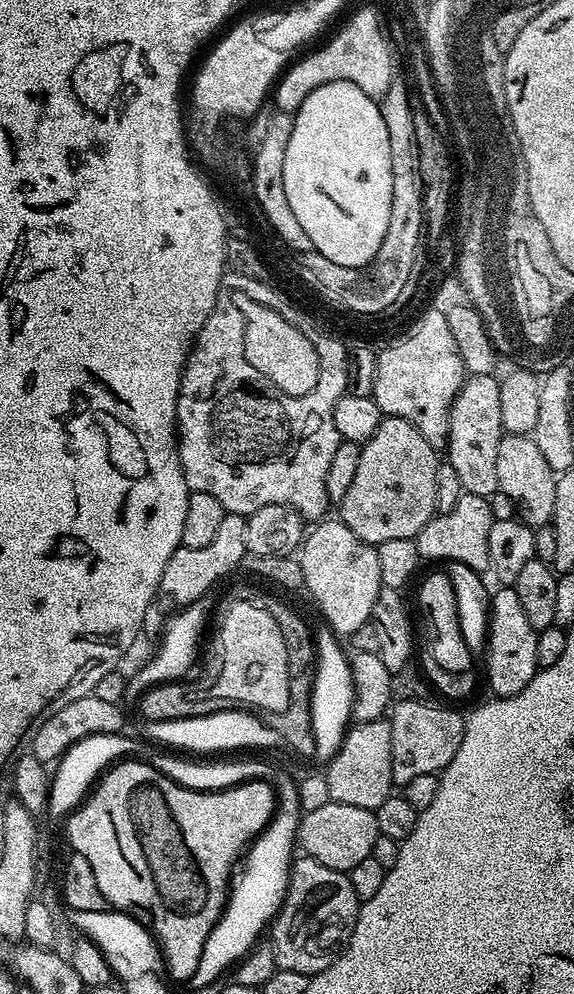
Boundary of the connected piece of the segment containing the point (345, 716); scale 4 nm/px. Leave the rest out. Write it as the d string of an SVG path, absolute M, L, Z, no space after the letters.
M326 624L316 628L316 674L311 696L311 726L315 736L315 759L331 760L351 723L353 704L353 678L349 655L343 652L337 633Z

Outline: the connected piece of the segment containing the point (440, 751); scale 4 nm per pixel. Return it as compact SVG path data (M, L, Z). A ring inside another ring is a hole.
M396 700L390 709L390 766L392 767L392 783L403 786L413 778L422 774L439 774L445 766L458 754L462 746L464 733L463 715L455 712L455 707L439 708L433 702L422 700Z

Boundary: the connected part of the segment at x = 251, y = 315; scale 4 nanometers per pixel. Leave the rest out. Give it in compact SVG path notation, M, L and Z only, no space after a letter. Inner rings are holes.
M230 290L228 298L243 316L244 349L250 366L291 397L309 393L317 385L320 363L317 351L308 336L302 334L296 324L282 318L277 311L266 307L264 303L254 302L242 290Z

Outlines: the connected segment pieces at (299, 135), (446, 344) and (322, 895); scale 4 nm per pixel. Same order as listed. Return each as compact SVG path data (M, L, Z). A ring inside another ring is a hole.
M328 80L313 90L300 103L300 109L294 113L290 142L286 146L282 166L282 182L286 182L286 198L290 201L302 230L306 230L306 235L310 237L315 255L330 258L332 265L338 268L364 268L367 264L373 263L384 244L387 227L390 226L391 194L394 191L394 178L390 166L390 134L386 130L386 122L380 113L379 103L349 80Z
M433 306L427 310L428 312L422 313L409 326L408 333L401 340L379 349L371 397L378 402L384 416L397 416L410 422L414 430L418 430L418 434L426 438L426 442L430 442L433 448L440 450L448 443L448 415L458 390L465 382L466 373L462 358L458 354L458 346L454 346L454 334L450 334L447 315Z
M297 855L288 874L288 893L284 895L284 903L281 904L270 928L270 933L272 932L270 943L274 950L277 969L297 971L298 974L311 978L329 968L336 957L348 947L348 940L356 925L361 903L345 873L330 870L330 866L322 866L322 862L309 856Z

